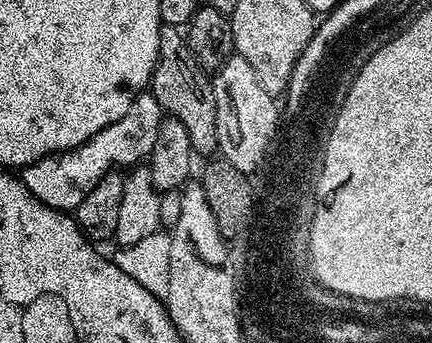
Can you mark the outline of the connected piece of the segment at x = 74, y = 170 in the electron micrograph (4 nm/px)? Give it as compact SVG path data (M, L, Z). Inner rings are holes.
M152 93L134 94L133 104L127 113L123 113L123 117L119 117L119 121L107 125L69 151L58 151L27 165L20 172L19 178L39 202L46 203L56 211L76 212L83 197L95 189L95 185L106 173L114 169L129 169L148 160L161 132L162 118L161 106Z

